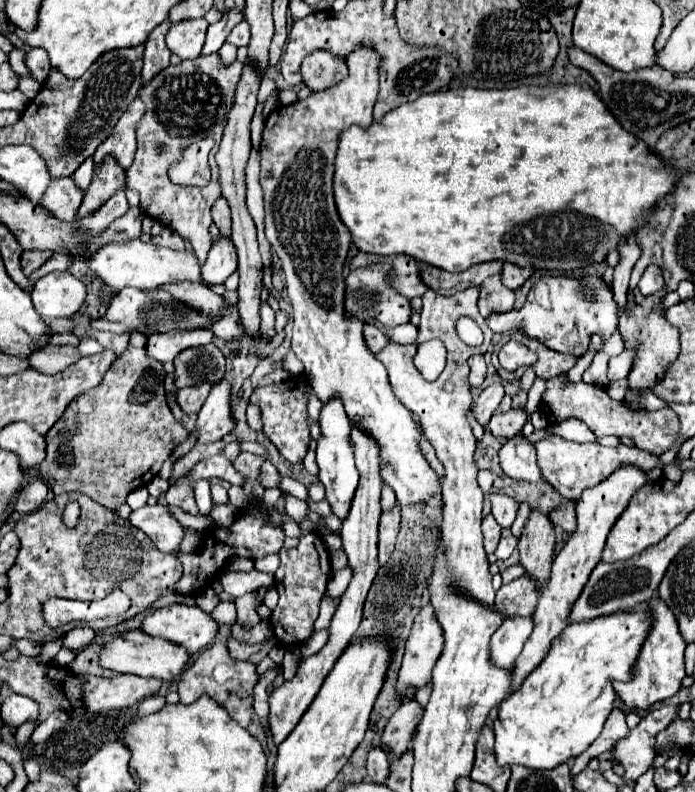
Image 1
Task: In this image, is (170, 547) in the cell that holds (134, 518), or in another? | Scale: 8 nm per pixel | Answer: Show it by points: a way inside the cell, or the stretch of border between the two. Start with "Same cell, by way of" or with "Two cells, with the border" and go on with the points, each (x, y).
Same cell, by way of (149, 525)

